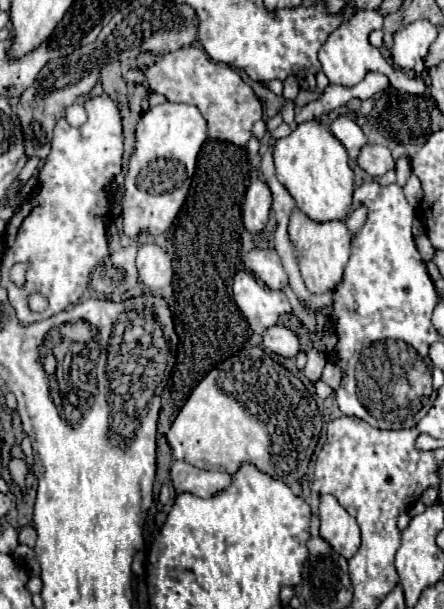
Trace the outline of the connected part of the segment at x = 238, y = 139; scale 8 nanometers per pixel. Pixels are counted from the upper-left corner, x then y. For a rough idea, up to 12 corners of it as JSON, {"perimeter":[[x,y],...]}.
{"perimeter":[[204,48],[146,68],[170,102],[198,106],[212,140],[246,146],[262,118],[254,90]]}

